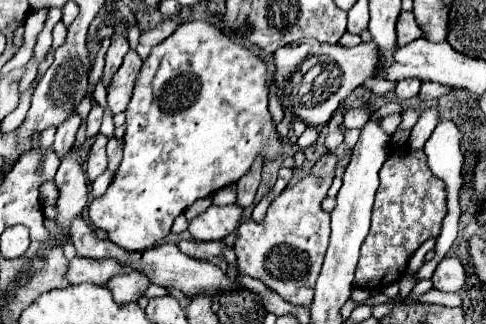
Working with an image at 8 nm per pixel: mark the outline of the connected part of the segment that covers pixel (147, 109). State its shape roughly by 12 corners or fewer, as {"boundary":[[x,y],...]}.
{"boundary":[[206,20],[158,44],[88,206],[128,252],[280,136],[266,64]]}

